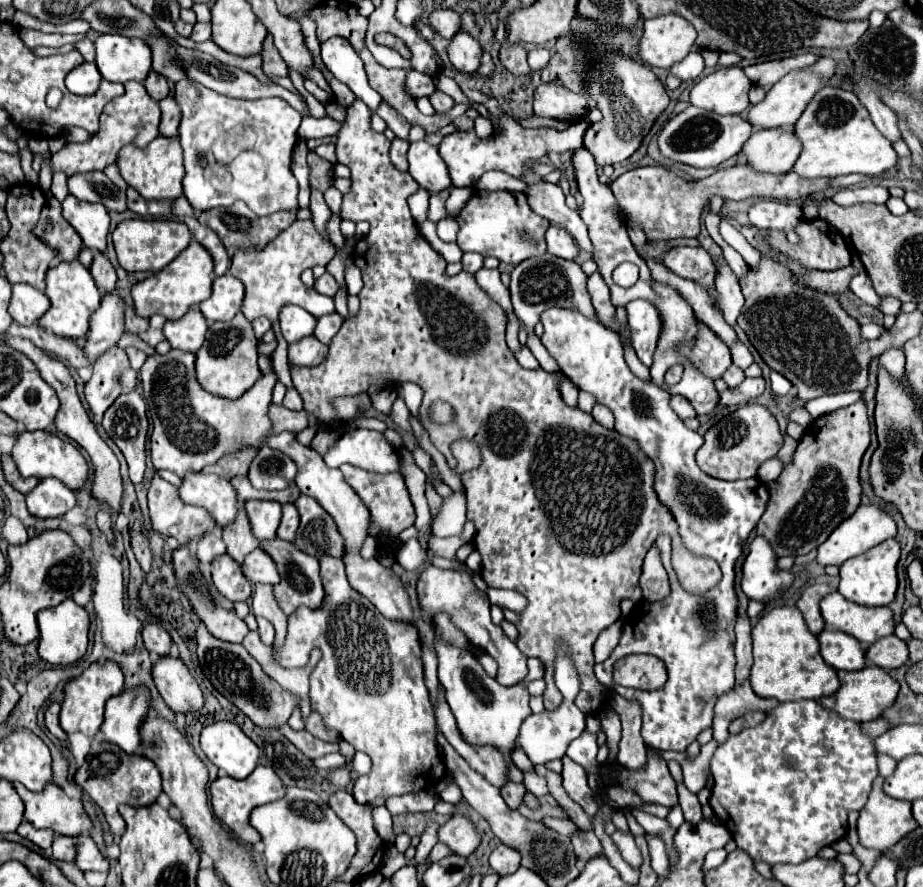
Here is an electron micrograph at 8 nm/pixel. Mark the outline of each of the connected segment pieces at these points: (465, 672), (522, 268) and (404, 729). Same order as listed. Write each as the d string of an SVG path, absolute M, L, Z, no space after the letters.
M435 640L435 650L439 656L439 680L445 686L447 702L457 718L463 740L475 748L493 746L501 752L511 752L517 746L517 736L523 720L531 714L527 684L543 678L543 662L537 658L528 658L528 674L525 680L515 684L515 688L507 688L497 684L495 678L487 676L487 672L471 652L459 650L457 646L451 646L447 642L441 644L441 640Z
M545 254L543 258L523 260L511 272L511 286L509 286L509 290L511 290L513 310L515 310L517 318L527 326L528 337L526 345L528 348L531 348L531 352L537 358L540 367L549 373L559 371L558 364L542 345L540 338L536 334L531 334L531 332L533 332L535 324L539 322L539 314L543 310L551 308L551 306L567 308L567 310L577 310L577 312L581 312L587 318L597 320L597 314L593 312L591 296L589 296L585 284L587 284L587 274L581 270L581 266L577 262L555 258L551 254Z
M323 556L319 560L321 566L321 582L325 588L325 598L321 608L299 608L289 616L289 632L283 644L283 650L275 656L277 664L283 668L303 668L309 662L309 654L313 648L321 650L321 660L313 668L311 674L311 710L319 712L323 724L329 730L341 734L355 750L369 754L373 766L367 776L355 780L353 796L357 802L367 804L377 798L387 800L389 796L419 792L433 784L437 784L445 776L445 764L441 760L437 748L437 722L433 714L433 706L429 700L429 690L425 688L423 668L421 668L421 644L417 644L417 628L409 628L409 624L393 624L393 620L385 620L377 608L365 600L365 596L357 594L346 577L342 560L331 556Z

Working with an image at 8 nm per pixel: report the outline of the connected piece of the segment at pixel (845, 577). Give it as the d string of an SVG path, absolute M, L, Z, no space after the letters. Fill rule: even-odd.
M889 538L873 546L865 554L847 560L841 566L839 592L847 600L861 606L887 606L895 598L895 590L897 590L897 562L899 562L899 544L897 540Z

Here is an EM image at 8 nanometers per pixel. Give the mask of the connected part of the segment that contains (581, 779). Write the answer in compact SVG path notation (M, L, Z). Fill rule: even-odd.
M563 756L561 760L563 760L563 772L561 772L563 788L567 790L567 794L573 802L583 806L593 817L598 812L600 804L595 800L595 792L587 786L587 774L585 774L583 766L575 764L569 756Z

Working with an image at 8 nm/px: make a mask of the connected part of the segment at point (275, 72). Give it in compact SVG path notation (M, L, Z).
M273 36L265 38L261 58L263 58L263 72L265 74L269 74L269 76L289 76L289 70L287 70L283 58L279 56L279 52L274 46Z

